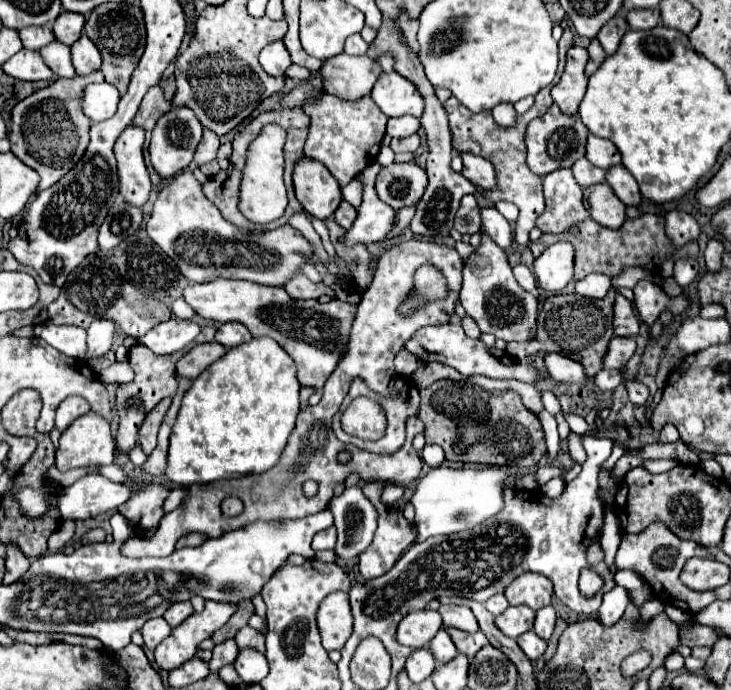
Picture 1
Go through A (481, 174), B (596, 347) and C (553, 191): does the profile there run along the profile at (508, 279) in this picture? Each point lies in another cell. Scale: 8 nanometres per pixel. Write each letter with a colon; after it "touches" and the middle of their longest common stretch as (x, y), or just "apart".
A: apart
B: touches (536, 316)
C: apart

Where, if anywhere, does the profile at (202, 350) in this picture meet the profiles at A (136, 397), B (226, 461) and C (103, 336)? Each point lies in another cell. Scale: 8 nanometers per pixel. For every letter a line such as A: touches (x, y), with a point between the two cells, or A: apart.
A: touches (178, 360)
B: touches (210, 365)
C: apart

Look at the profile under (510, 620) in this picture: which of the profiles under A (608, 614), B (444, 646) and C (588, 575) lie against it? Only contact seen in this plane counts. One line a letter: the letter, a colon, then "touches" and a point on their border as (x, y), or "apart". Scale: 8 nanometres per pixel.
A: apart
B: apart
C: apart

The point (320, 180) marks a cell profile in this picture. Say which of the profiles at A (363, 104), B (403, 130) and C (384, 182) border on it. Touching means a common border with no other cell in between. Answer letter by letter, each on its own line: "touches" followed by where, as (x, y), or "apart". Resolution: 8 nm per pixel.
A: touches (326, 169)
B: apart
C: apart

